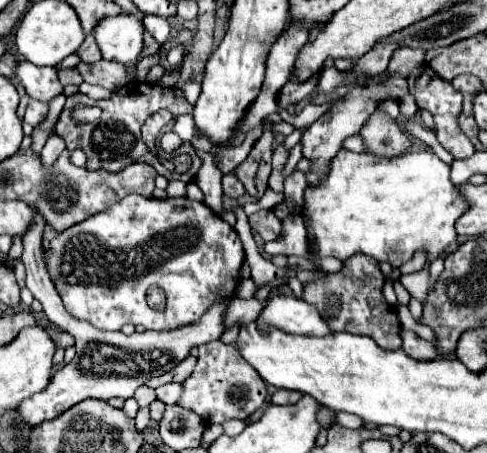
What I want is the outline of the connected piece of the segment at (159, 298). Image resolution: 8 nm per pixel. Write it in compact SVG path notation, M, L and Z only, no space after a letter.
M155 285L151 286L147 291L147 303L156 310L162 311L165 308L165 294L163 290Z

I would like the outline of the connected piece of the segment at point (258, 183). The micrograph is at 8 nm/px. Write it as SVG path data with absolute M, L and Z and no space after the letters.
M263 121L263 135L251 147L247 159L233 171L235 177L245 185L247 193L259 199L267 189L267 179L271 173L271 139L273 139L273 123Z

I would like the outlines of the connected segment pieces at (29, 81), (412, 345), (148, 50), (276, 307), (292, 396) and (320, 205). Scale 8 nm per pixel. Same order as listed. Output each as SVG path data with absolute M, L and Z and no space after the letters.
M19 61L15 67L15 81L19 81L27 95L39 101L51 101L55 95L63 91L55 67L35 67L33 63Z
M401 329L401 339L403 339L403 351L413 357L413 359L435 359L437 353L435 353L435 347L433 343L421 339L419 335L415 335L413 331L407 331L407 329Z
M147 31L143 33L143 39L145 39L145 41L143 41L145 45L143 45L143 55L141 55L141 57L155 55L155 53L159 51L159 47L161 47L161 45L159 45L159 43L157 43L157 41L151 37L151 33L147 33Z
M277 295L267 299L255 323L263 335L269 335L271 329L281 329L293 335L315 335L315 337L331 333L327 323L321 319L319 311L293 295L291 297Z
M279 389L279 391L273 393L271 403L275 403L275 405L289 405L289 403L297 403L301 397L303 395L299 391L283 391L283 389Z
M341 149L329 163L329 175L317 185L309 185L303 195L303 221L309 233L311 249L321 257L337 257L341 261L355 253L369 255L377 261L387 261L401 267L411 255L425 247L431 261L441 253L453 253L459 247L455 233L455 219L467 209L459 199L457 187L449 179L451 167L443 163L433 151L409 151L401 157L377 157L371 153L353 153Z

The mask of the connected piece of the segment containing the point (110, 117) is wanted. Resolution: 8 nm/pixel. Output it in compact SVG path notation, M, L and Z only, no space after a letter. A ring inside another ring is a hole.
M139 81L117 89L109 99L103 99L103 101L93 101L83 93L75 93L75 95L67 97L67 103L65 103L63 111L61 111L61 117L59 117L57 125L55 125L55 133L65 139L69 151L73 151L73 149L83 149L85 151L89 171L95 171L95 169L121 171L123 167L127 167L131 163L143 161L143 163L149 163L151 167L155 167L159 175L165 175L167 179L183 179L187 183L187 181L193 181L193 177L195 177L202 165L201 159L194 150L181 152L190 155L192 165L186 173L177 175L177 173L165 169L161 165L159 157L147 149L147 145L141 139L141 125L145 123L145 119L149 115L157 113L159 109L169 109L173 115L179 115L179 113L185 113L185 109L189 111L189 107L191 105L189 105L189 101L185 99L185 95L183 95L183 91L179 87L175 87L175 89L159 89L159 87L151 85L151 83L139 83ZM79 103L83 103L83 105L93 105L95 103L97 107L101 107L103 109L101 119L97 123L81 123L81 125L75 123L71 119L71 109L75 105L79 105Z

